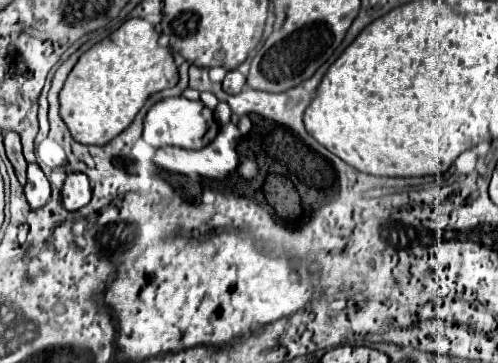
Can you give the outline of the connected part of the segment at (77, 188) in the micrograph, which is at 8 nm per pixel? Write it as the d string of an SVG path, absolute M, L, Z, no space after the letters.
M68 173L62 187L62 205L66 211L78 211L90 203L90 183L84 173Z

